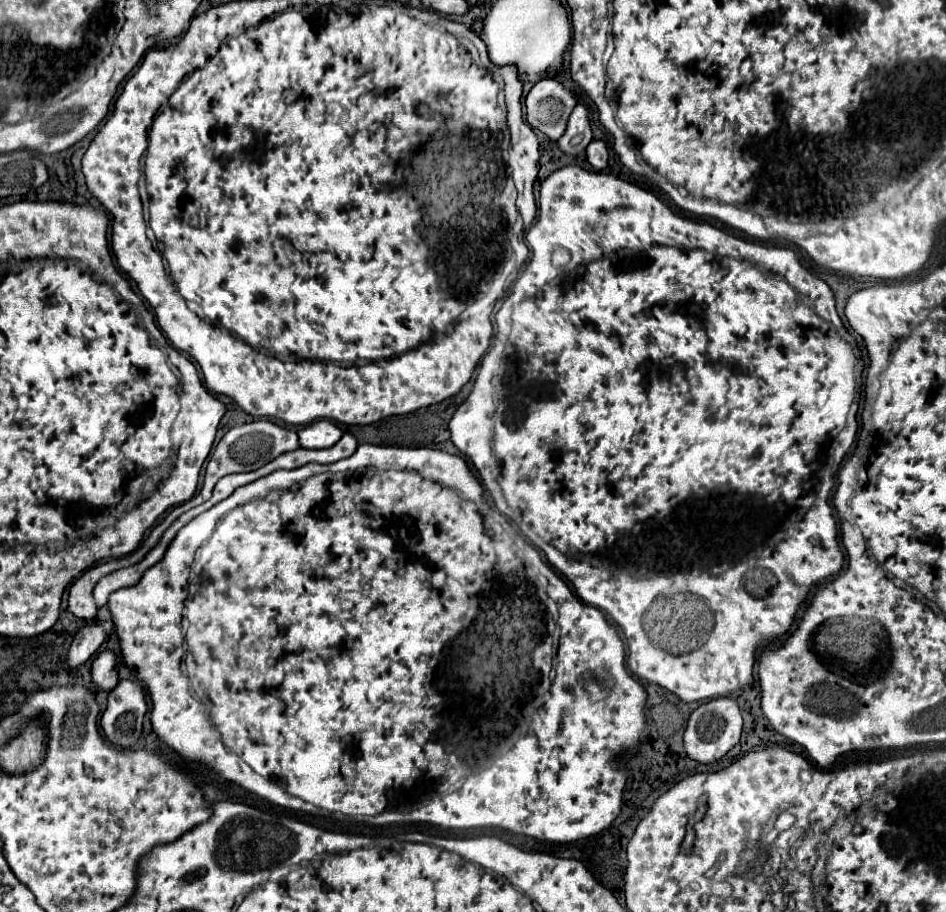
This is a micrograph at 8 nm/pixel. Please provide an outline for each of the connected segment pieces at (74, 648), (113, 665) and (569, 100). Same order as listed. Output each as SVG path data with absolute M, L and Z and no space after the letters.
M91 621L91 623L87 623L77 635L75 635L75 639L73 639L73 643L71 643L71 649L69 649L69 653L67 653L67 665L69 667L79 667L79 665L83 665L99 647L101 647L101 643L105 641L105 629L103 629L103 625L99 625L99 623L95 623L95 621Z
M103 651L95 657L93 667L91 667L91 679L103 691L111 691L117 687L117 683L119 683L117 661L111 651Z
M541 79L527 93L525 121L551 141L557 141L565 133L567 119L575 105L577 99L569 89L565 89L555 79Z

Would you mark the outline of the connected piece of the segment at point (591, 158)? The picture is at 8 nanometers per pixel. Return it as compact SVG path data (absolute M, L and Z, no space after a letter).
M591 141L587 147L587 161L591 163L591 167L595 171L603 171L607 167L607 159L609 159L607 145L603 141Z

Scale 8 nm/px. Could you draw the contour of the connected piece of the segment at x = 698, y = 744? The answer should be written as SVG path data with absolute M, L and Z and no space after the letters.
M719 697L709 703L699 705L691 713L687 727L685 727L685 735L683 735L683 745L685 745L687 757L697 763L705 763L705 765L721 759L733 745L739 743L741 725L743 725L743 719L741 719L737 701L733 697Z

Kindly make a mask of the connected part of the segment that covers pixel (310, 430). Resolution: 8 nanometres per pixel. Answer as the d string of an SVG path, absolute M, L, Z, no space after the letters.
M321 419L321 421L309 423L297 435L299 435L299 447L327 449L327 447L333 447L341 439L343 431L333 421Z

